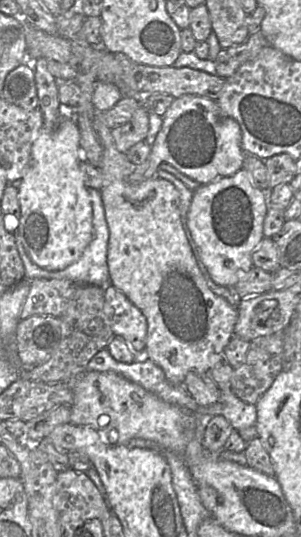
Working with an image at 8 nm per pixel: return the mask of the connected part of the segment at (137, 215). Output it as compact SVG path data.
M95 113L94 128L104 148L100 167L97 168L103 176L100 193L109 229L107 261L110 282L146 317L145 351L149 359L162 368L169 382L183 385L190 371L209 373L210 368L223 354L224 348L234 335L238 319L237 307L230 305L225 298L214 293L209 287L182 225L178 190L171 182L160 177L131 184L129 176L135 165L126 154L116 148L111 134L112 129L101 121L101 113Z

